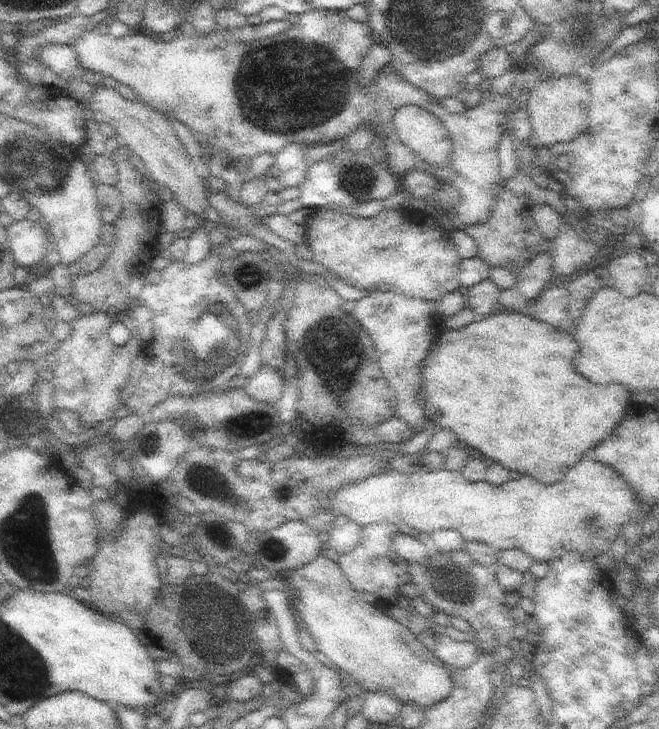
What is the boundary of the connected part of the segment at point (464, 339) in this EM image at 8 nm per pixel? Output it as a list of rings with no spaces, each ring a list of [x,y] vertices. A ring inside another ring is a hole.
[[[495,312],[461,330],[443,328],[423,362],[419,402],[437,430],[451,430],[463,446],[477,450],[483,460],[553,484],[563,480],[567,466],[579,462],[583,452],[593,450],[609,436],[619,426],[629,404],[633,404],[629,388],[617,384],[597,386],[585,380],[573,368],[577,352],[579,346],[567,332],[533,320],[529,312]]]

